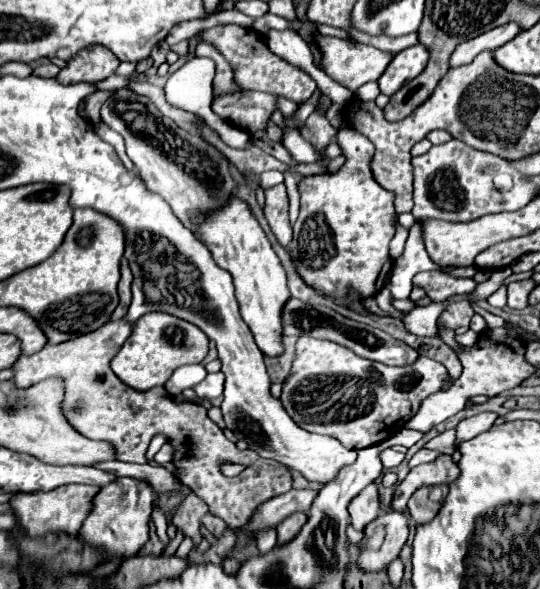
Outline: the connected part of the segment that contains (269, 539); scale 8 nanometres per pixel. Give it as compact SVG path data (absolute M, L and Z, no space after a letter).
M276 528L258 530L258 532L254 534L254 540L256 540L256 546L258 546L260 554L270 552L270 550L276 546Z

